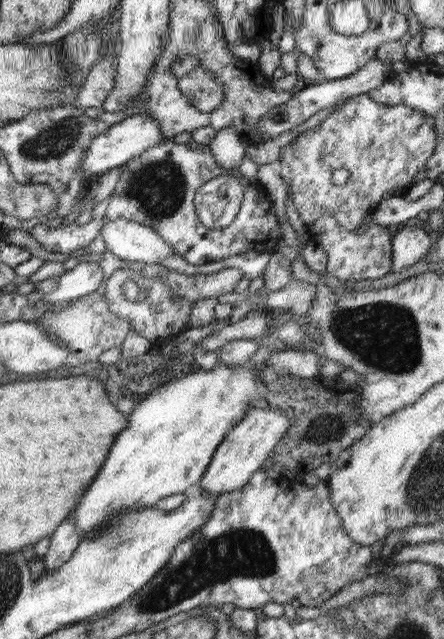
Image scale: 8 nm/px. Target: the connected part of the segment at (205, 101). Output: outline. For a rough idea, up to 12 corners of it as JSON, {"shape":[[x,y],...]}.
{"shape":[[201,64],[179,78],[182,94],[203,113],[225,98]]}

